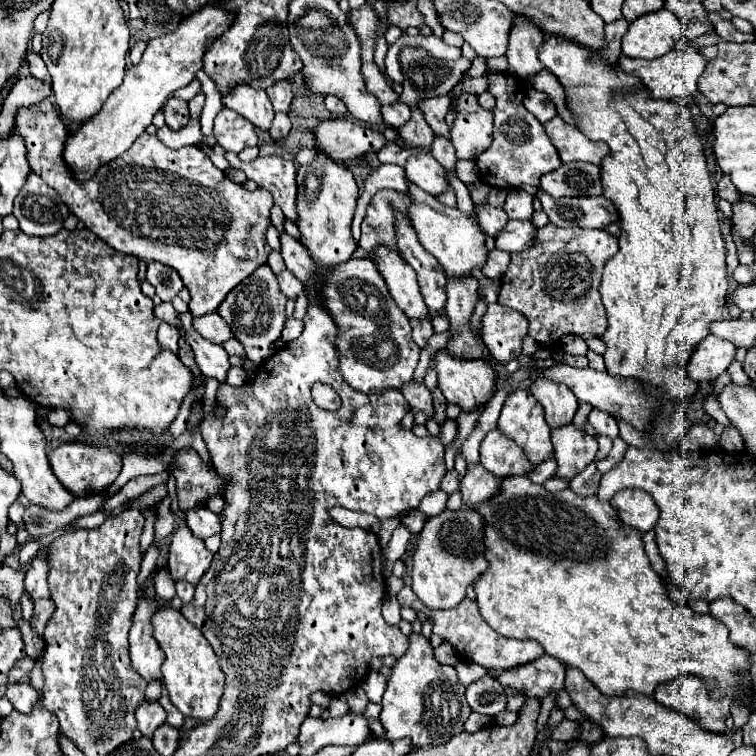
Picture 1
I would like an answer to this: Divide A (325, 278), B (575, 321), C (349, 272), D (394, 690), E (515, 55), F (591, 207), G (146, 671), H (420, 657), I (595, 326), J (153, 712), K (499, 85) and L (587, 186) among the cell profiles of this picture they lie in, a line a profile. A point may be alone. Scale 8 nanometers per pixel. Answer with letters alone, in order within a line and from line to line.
A C
B I
D H
E
F
G
J
K
L

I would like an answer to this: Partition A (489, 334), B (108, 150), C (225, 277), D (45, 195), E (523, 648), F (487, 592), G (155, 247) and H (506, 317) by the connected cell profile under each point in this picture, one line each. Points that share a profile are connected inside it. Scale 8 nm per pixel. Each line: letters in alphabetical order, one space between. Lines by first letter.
A H
B
C G
D
E
F

